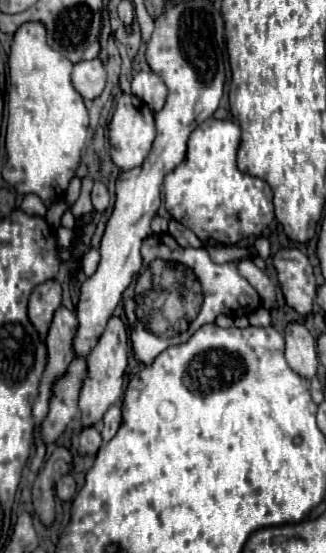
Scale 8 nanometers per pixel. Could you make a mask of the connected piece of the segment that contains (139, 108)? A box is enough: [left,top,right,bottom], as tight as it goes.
[109,93,155,169]

